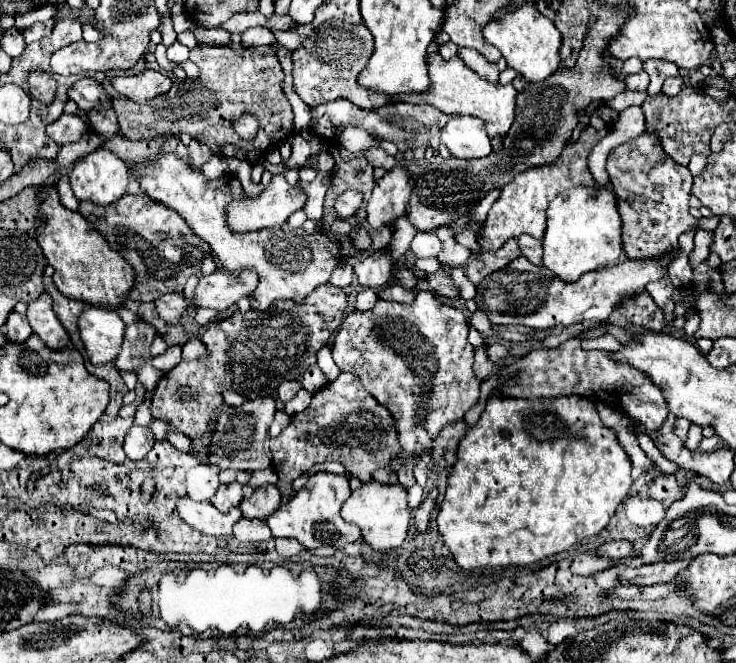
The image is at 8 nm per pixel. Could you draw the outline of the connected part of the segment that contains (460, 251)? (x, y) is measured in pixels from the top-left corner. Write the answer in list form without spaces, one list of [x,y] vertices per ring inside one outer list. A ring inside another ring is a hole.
[[[438,228],[438,238],[442,240],[442,256],[438,256],[440,264],[444,268],[460,268],[466,264],[466,260],[470,258],[470,250],[460,246],[456,240],[454,240],[454,234],[450,232],[450,228]]]

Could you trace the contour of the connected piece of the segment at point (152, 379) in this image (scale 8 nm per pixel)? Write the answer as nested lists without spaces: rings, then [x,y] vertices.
[[[148,324],[148,334],[142,332],[142,338],[134,338],[122,342],[122,350],[118,352],[118,358],[114,360],[118,372],[134,372],[138,376],[138,384],[146,388],[146,392],[152,392],[162,378],[162,372],[152,366],[152,356],[150,356],[150,344],[154,338],[156,328]]]

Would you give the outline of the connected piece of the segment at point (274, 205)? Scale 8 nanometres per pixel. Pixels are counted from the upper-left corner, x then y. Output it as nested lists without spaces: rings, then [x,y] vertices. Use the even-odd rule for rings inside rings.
[[[274,174],[272,182],[268,188],[264,188],[260,192],[260,196],[250,198],[250,196],[242,196],[240,200],[232,200],[226,208],[226,226],[230,230],[236,232],[250,232],[250,230],[262,230],[262,228],[270,228],[270,226],[280,226],[288,220],[288,216],[300,208],[304,208],[306,202],[306,194],[300,192],[296,186],[290,186],[284,176]]]

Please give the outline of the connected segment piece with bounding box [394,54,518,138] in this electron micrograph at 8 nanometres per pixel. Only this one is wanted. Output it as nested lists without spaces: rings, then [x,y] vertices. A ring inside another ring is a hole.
[[[440,54],[428,56],[428,70],[430,70],[430,88],[422,94],[402,94],[394,96],[402,102],[414,104],[432,104],[444,114],[466,114],[484,120],[488,136],[494,138],[498,134],[506,134],[514,120],[514,106],[516,106],[516,88],[512,84],[492,84],[486,78],[478,76],[472,68],[468,68],[458,56],[444,60]]]

